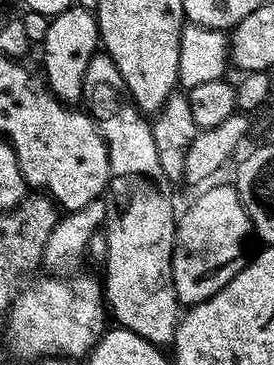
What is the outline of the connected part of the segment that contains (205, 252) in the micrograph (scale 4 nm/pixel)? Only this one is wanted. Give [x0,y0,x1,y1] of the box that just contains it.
[172,184,252,307]

